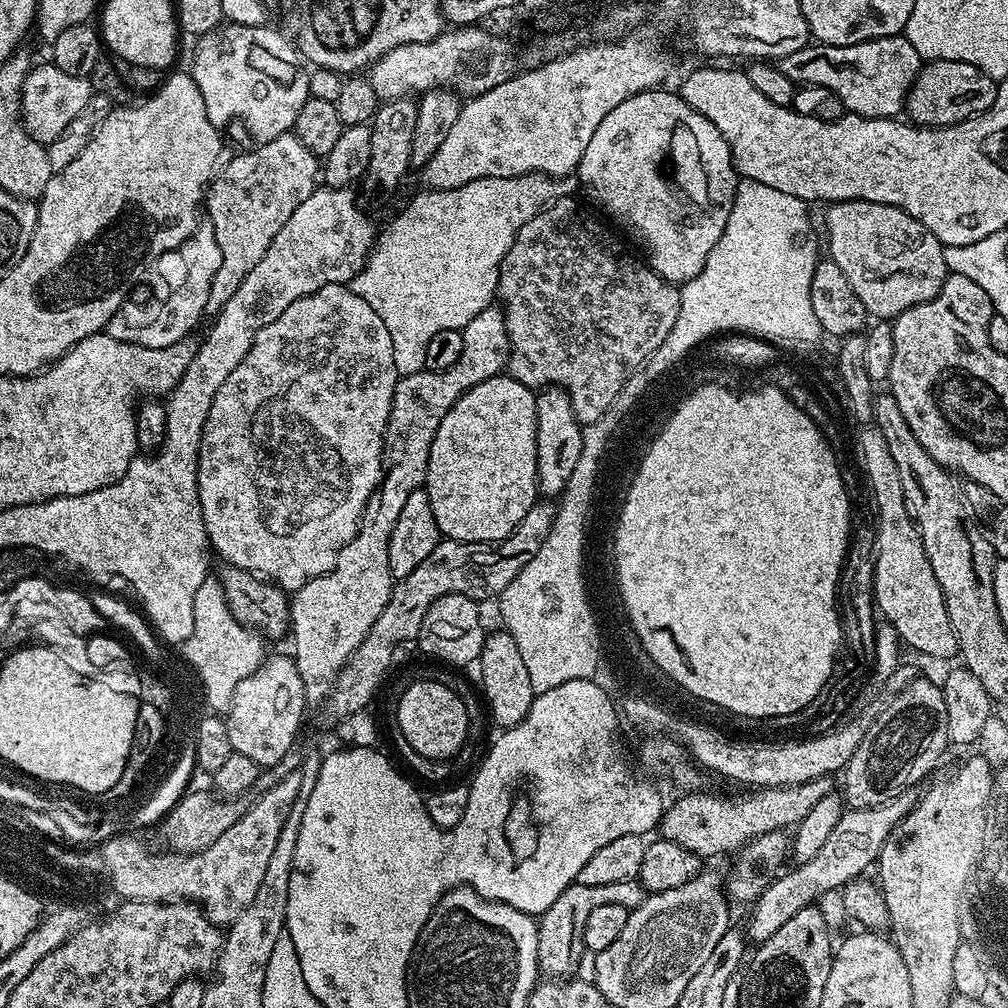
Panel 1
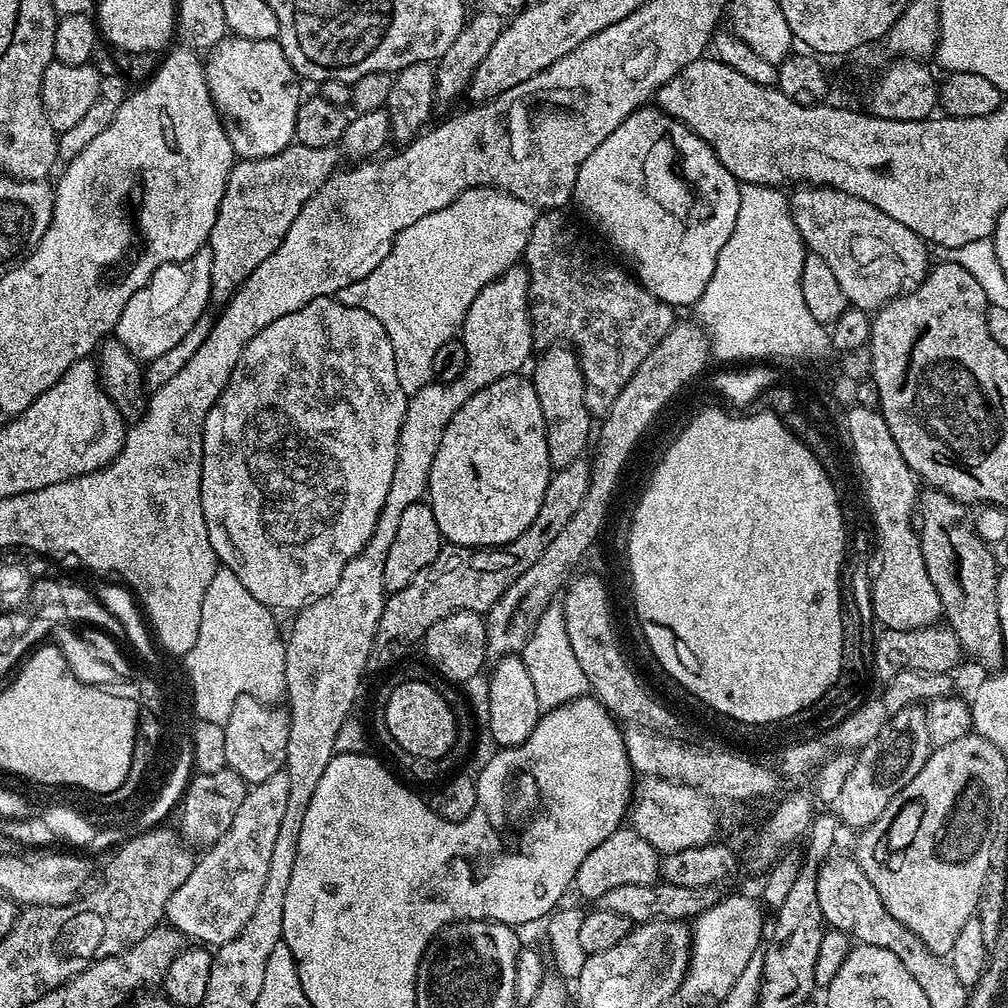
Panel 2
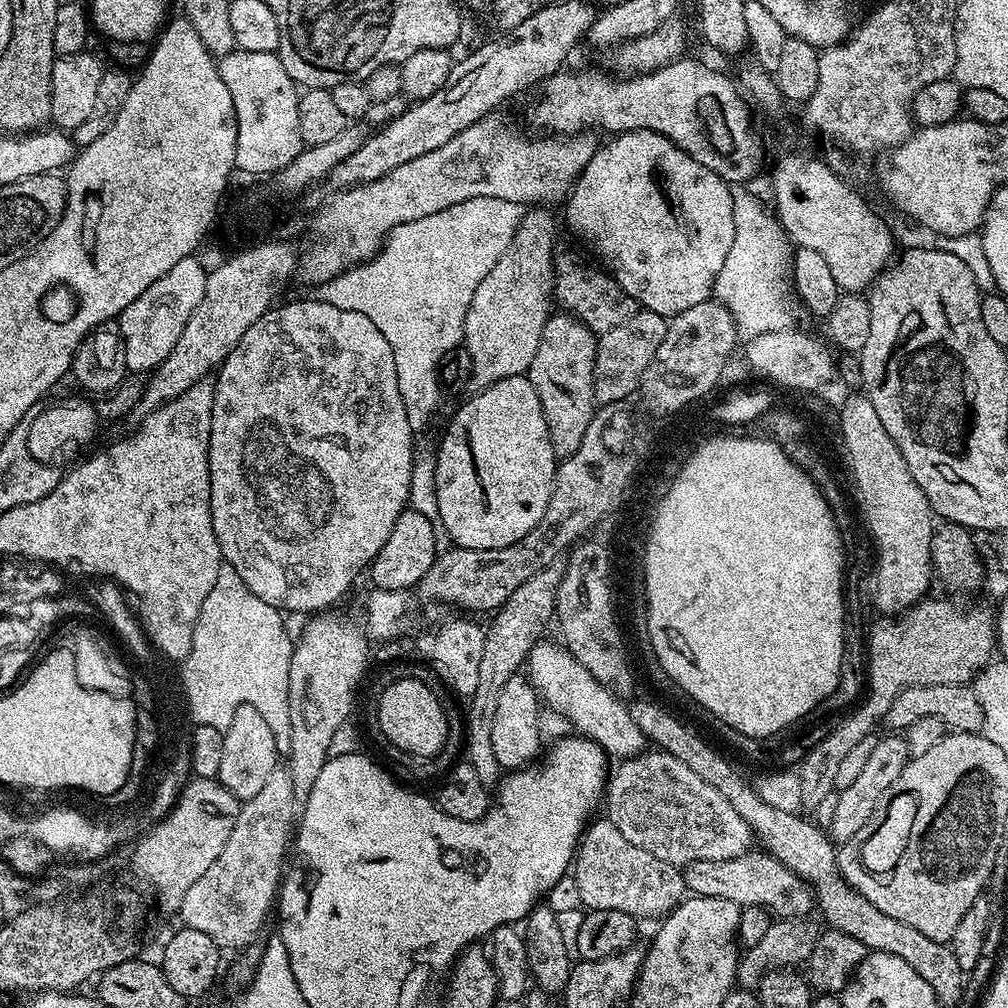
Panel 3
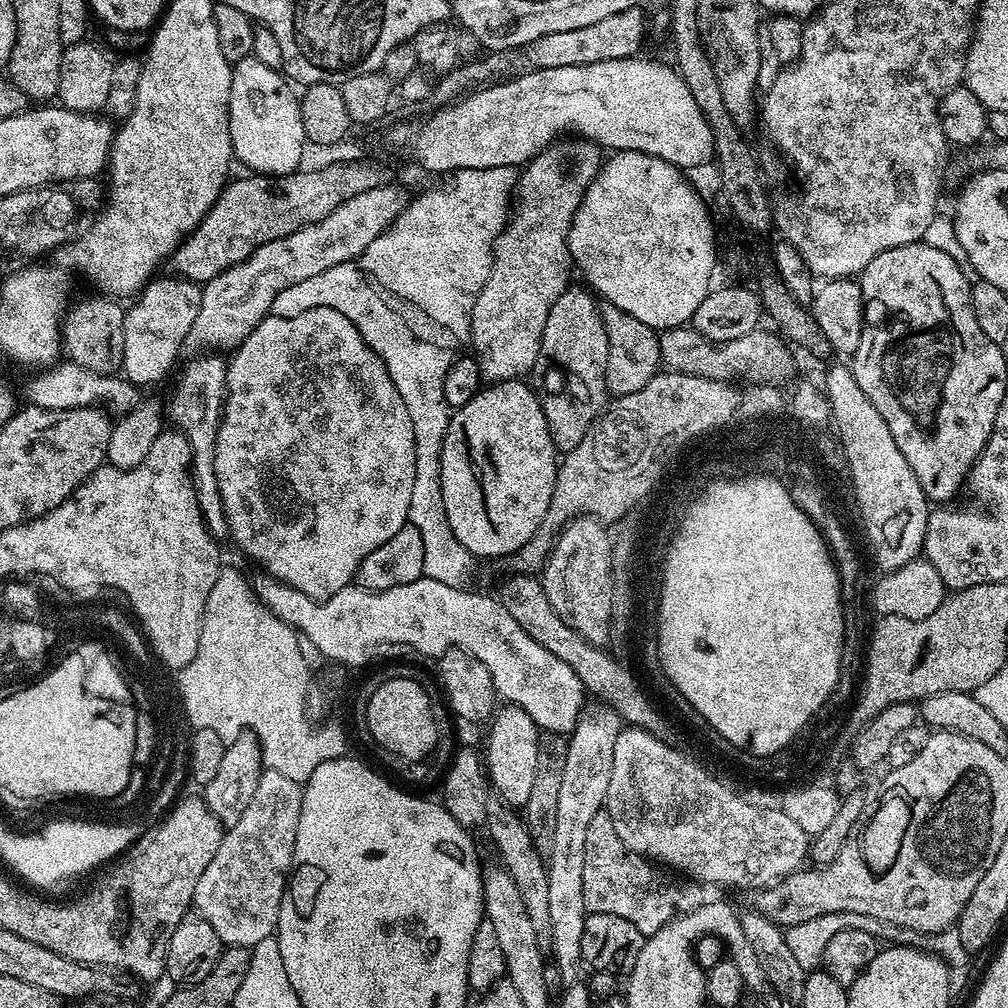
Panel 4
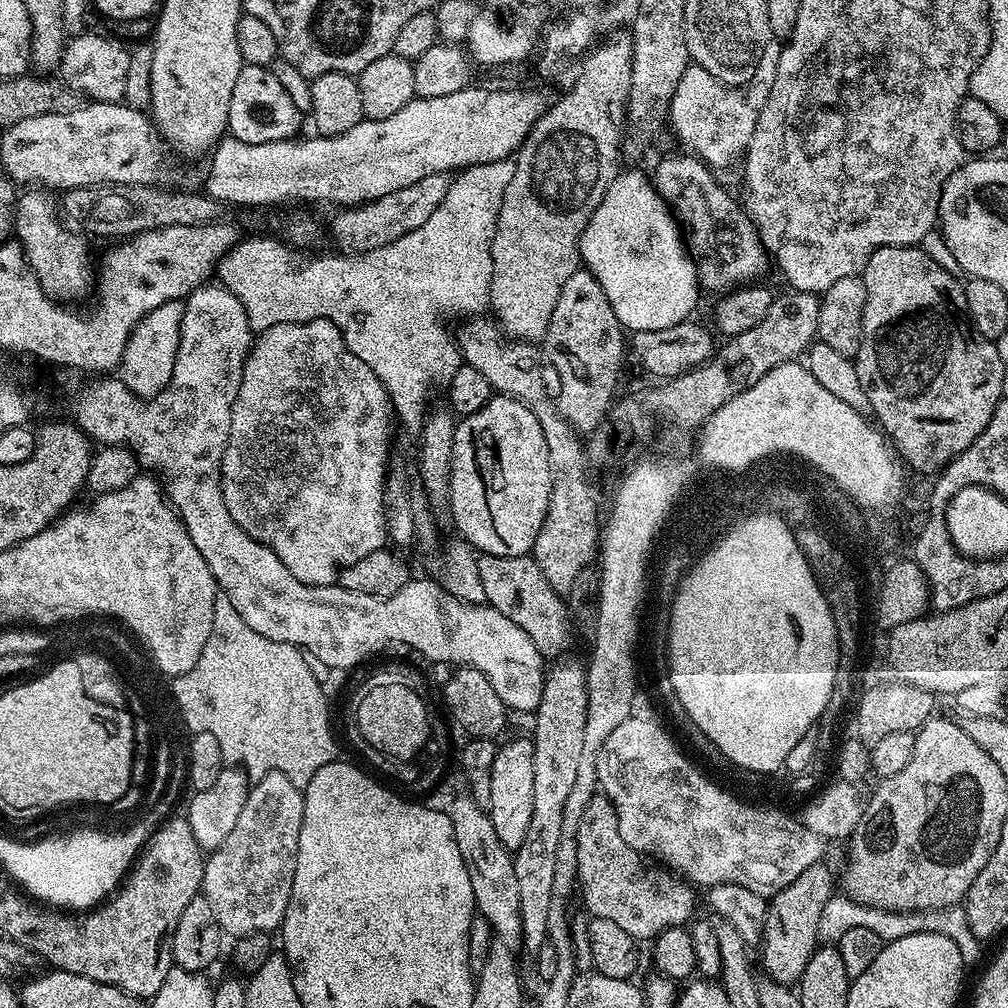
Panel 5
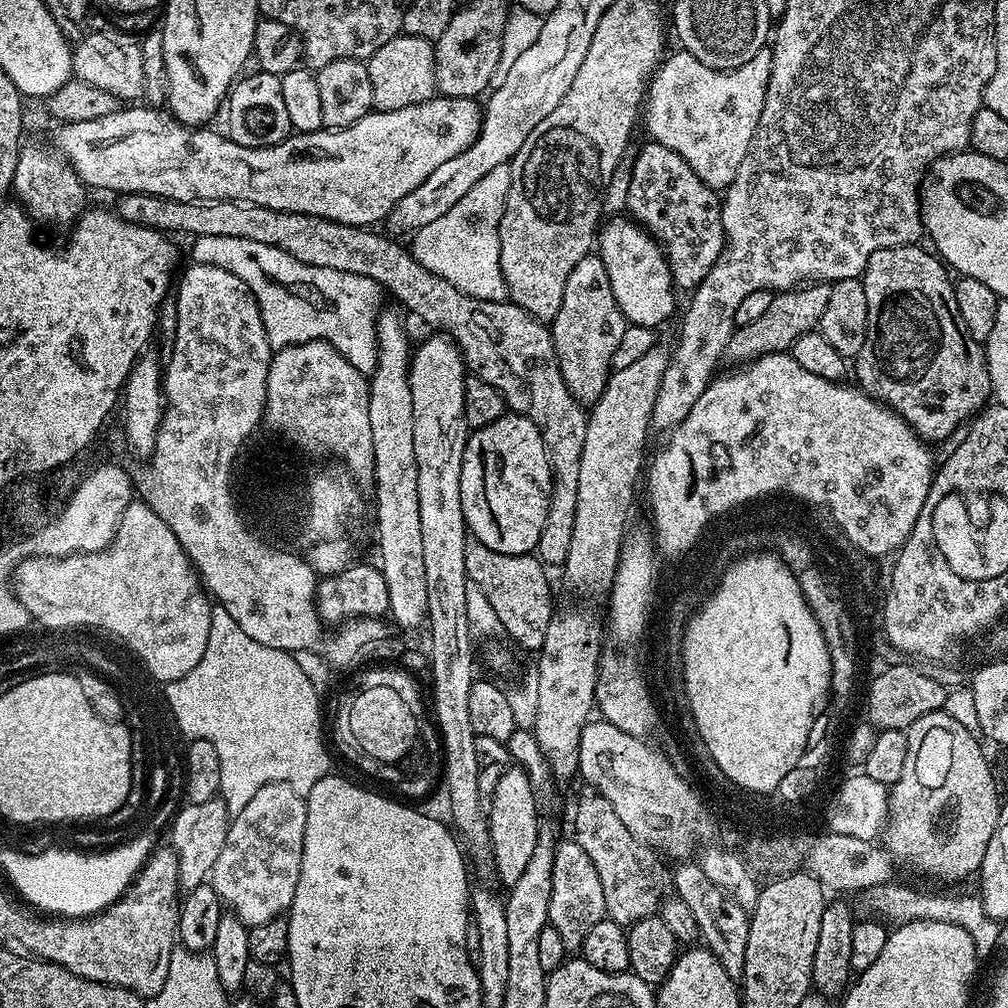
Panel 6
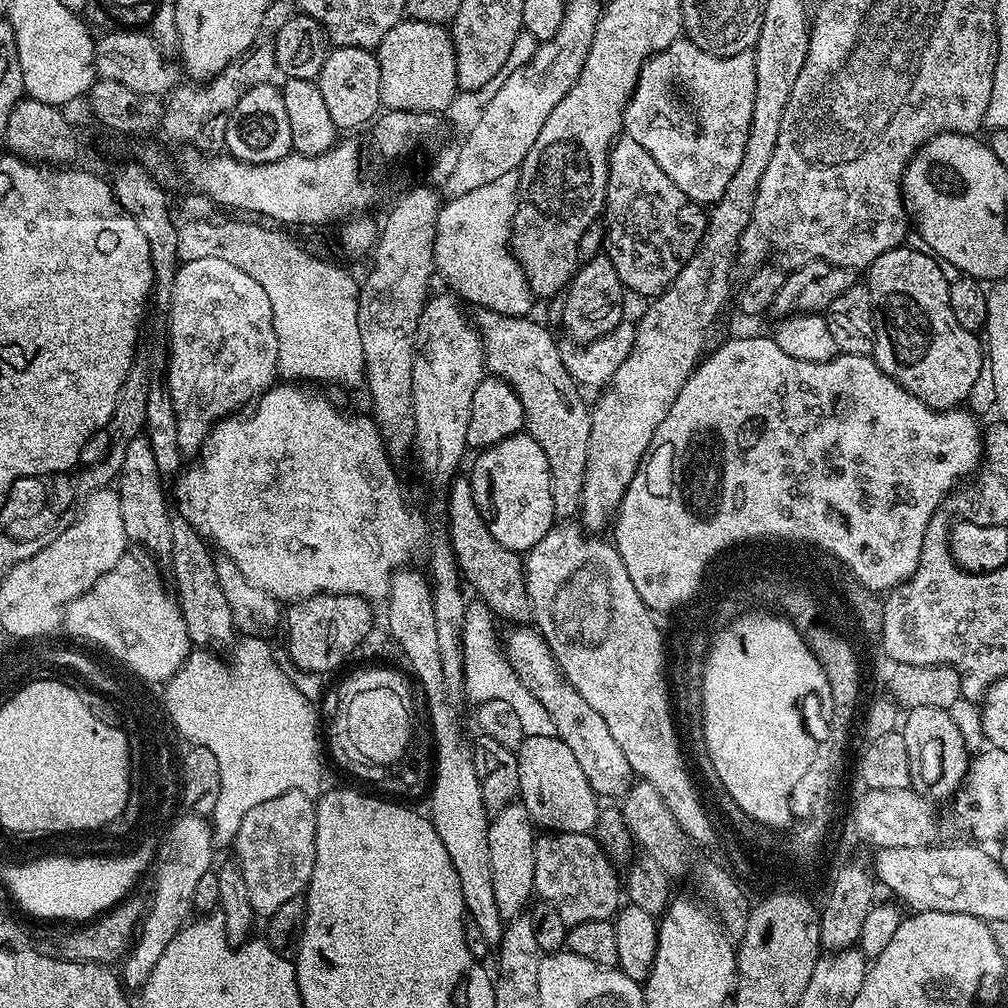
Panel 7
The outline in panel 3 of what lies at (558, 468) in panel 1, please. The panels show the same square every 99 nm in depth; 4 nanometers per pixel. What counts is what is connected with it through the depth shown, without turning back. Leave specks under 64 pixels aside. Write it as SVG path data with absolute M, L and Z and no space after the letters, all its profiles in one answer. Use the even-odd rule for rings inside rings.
M549 315L542 330L542 342L538 342L534 362L530 362L526 375L534 390L538 390L538 398L542 402L542 414L546 414L546 426L550 430L550 446L554 446L554 454L558 458L563 458L574 454L578 446L582 446L582 438L586 438L586 426L590 426L594 415L596 395L592 383L596 365L596 339L590 329L575 316L556 315Z

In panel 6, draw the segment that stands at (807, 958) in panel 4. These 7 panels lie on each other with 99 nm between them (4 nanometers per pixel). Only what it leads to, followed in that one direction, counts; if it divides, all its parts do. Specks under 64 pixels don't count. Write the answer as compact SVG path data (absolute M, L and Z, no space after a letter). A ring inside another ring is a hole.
M889 882L859 893L858 900L860 900L859 915L864 915L861 917L875 918L888 926L899 926L910 922L950 922L950 926L960 926L962 930L966 930L966 934L970 934L977 957L984 958L992 951L997 951L1001 925L994 918L990 918L990 914L986 914L979 895L934 896Z

